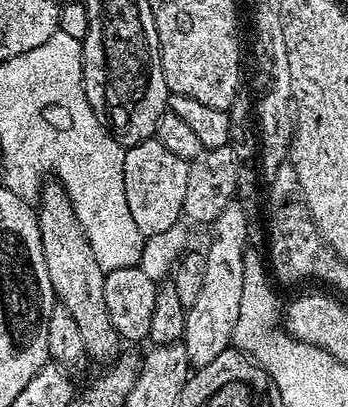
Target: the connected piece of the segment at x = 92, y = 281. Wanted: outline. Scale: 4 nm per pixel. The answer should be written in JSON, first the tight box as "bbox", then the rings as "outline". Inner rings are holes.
{"bbox":[36,182,121,365],"outline":[[[50,182],[40,191],[36,215],[41,229],[45,269],[49,269],[49,281],[53,281],[58,302],[65,309],[69,309],[69,314],[85,341],[88,356],[94,362],[96,359],[99,363],[105,363],[103,365],[110,364],[119,355],[117,353],[121,340],[117,329],[113,329],[113,321],[109,319],[109,309],[105,306],[107,277],[97,257],[93,257],[92,246],[89,245],[87,235],[77,221],[74,204],[69,194],[58,182]]]}

